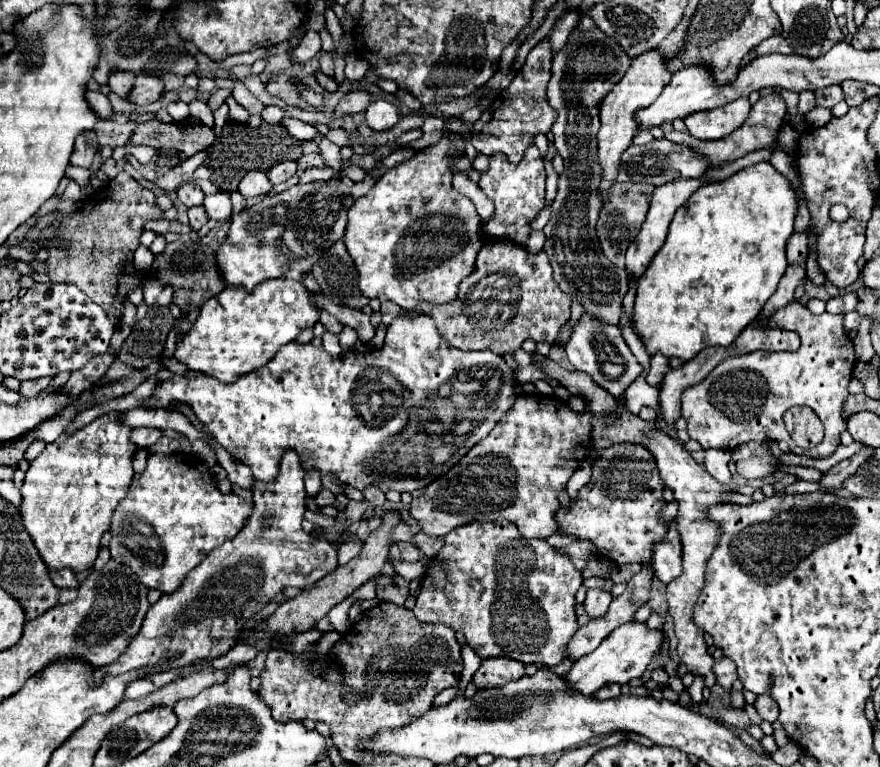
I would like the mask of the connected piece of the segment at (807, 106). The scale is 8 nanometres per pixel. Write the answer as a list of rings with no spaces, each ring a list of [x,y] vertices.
[[[803,91],[803,93],[799,93],[799,109],[801,111],[811,111],[811,109],[815,109],[817,107],[817,103],[815,103],[815,93],[811,91],[811,93],[807,93],[807,91]]]

